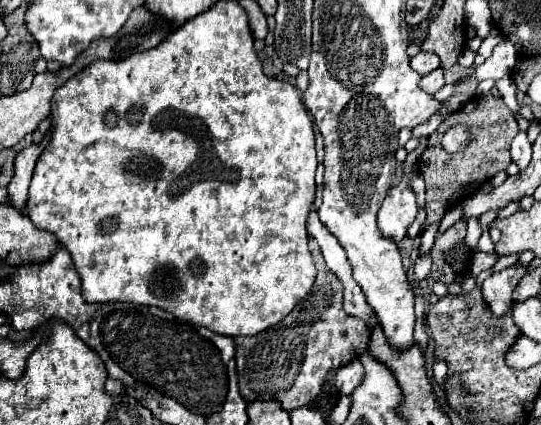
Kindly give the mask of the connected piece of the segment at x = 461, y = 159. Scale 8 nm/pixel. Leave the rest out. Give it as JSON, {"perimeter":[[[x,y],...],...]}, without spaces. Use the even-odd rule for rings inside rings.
{"perimeter":[[[493,91],[487,93],[485,97],[483,95],[475,97],[463,109],[459,109],[457,113],[453,113],[441,121],[439,129],[429,137],[429,145],[423,151],[419,165],[417,165],[417,171],[421,173],[421,177],[425,179],[425,185],[427,185],[427,205],[425,205],[427,225],[439,221],[449,207],[455,207],[471,193],[477,193],[481,189],[481,185],[487,183],[497,171],[505,171],[509,167],[509,163],[511,163],[509,147],[517,133],[519,133],[519,129],[517,129],[515,115],[505,105],[501,93],[493,93]],[[455,123],[465,123],[473,133],[473,141],[463,151],[449,155],[441,147],[441,137]]]}

